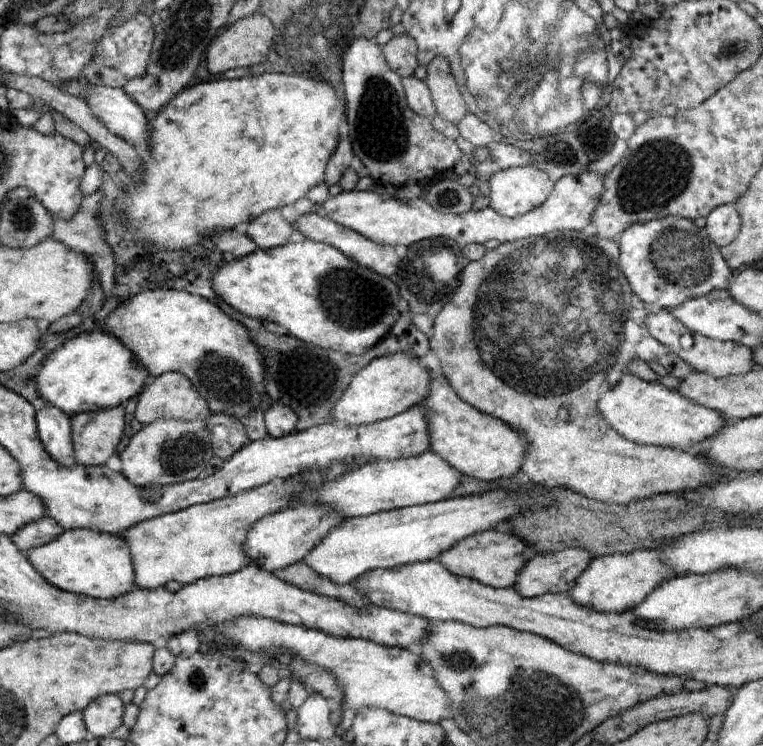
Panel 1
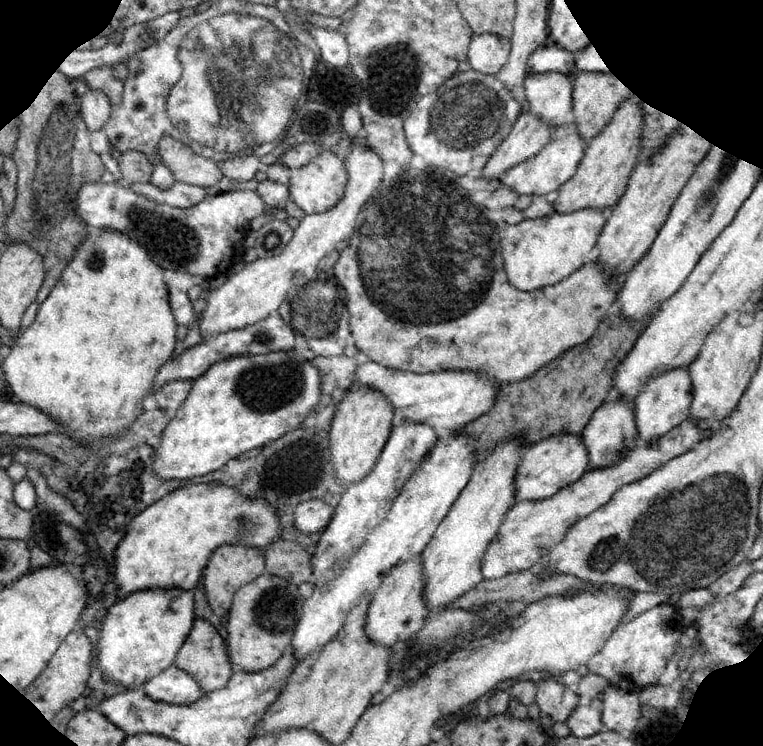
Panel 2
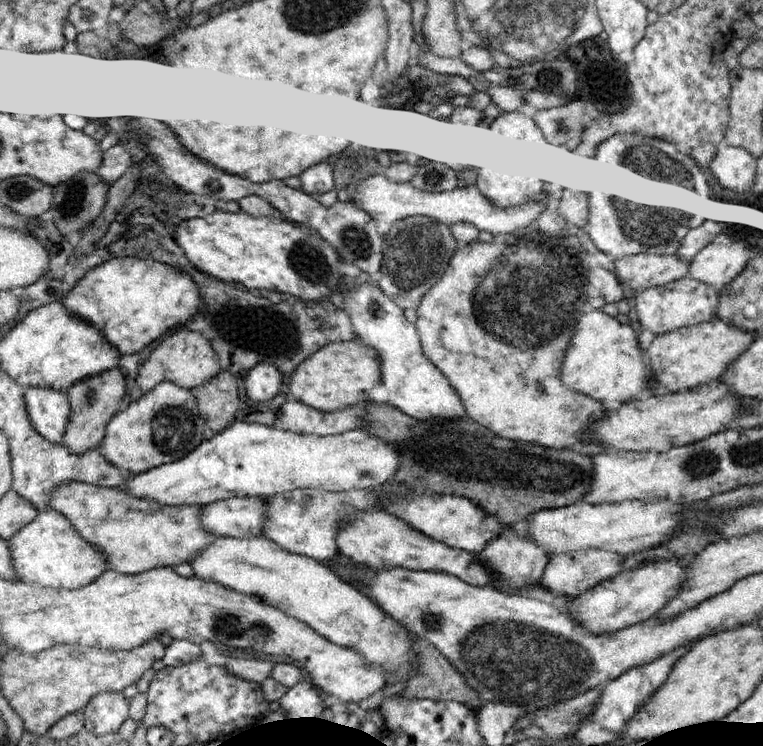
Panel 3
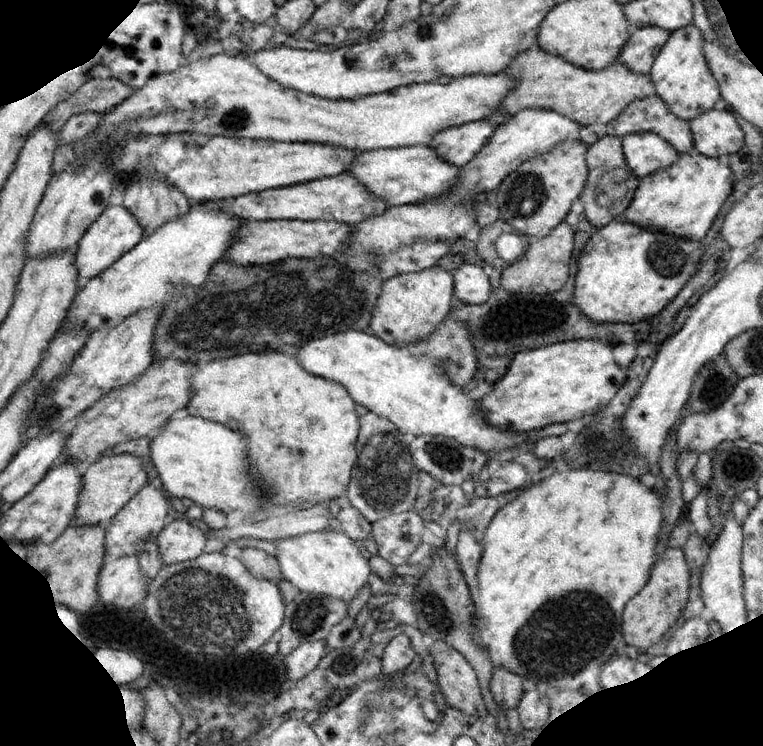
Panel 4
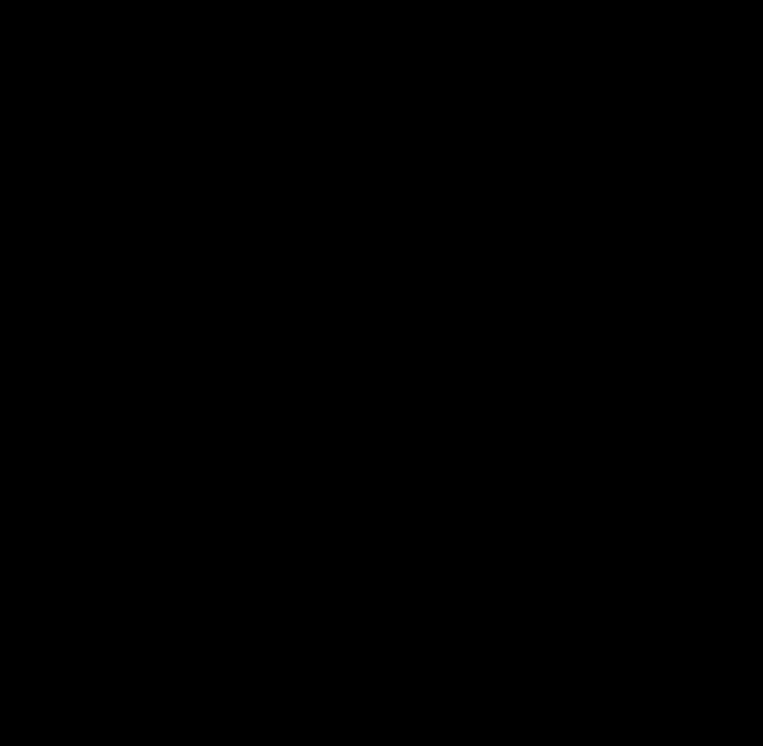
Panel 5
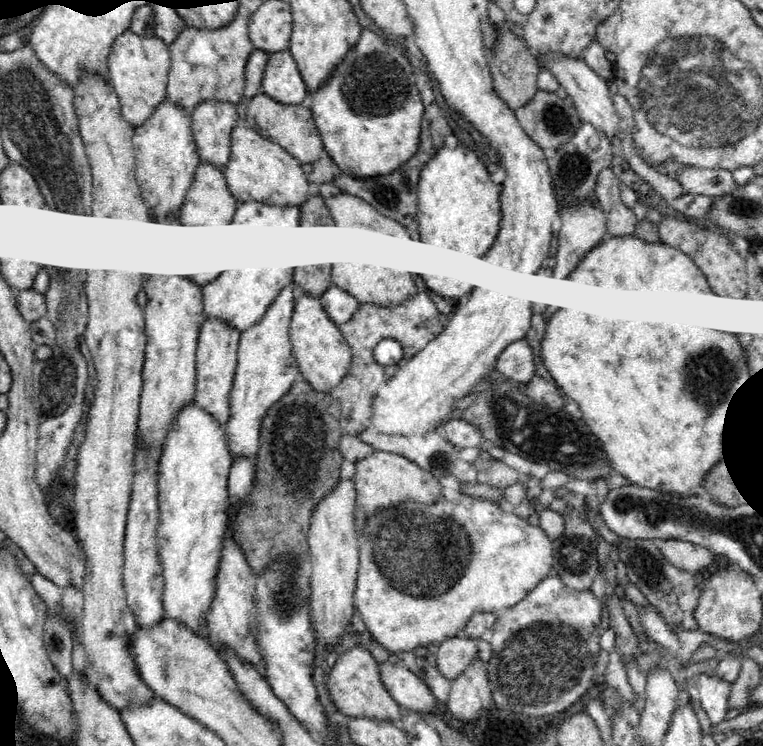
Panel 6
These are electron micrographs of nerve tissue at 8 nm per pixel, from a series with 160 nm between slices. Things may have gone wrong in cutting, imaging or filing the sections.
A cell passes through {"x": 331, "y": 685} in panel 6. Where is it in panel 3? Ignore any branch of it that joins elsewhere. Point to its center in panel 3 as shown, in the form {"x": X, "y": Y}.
{"x": 689, "y": 358}

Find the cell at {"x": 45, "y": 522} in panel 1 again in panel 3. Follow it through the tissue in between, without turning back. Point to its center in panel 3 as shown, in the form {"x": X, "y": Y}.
{"x": 7, "y": 518}

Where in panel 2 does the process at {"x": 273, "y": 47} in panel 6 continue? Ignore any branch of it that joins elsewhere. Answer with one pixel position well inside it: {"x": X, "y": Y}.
{"x": 95, "y": 733}

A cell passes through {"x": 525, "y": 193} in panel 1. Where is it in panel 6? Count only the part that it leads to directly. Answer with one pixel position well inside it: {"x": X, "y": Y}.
{"x": 422, "y": 571}

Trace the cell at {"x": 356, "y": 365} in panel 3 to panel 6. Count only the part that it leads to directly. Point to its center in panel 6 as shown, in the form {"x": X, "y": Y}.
{"x": 321, "y": 355}

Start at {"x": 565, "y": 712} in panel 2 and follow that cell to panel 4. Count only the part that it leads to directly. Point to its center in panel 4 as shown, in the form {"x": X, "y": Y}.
{"x": 292, "y": 15}

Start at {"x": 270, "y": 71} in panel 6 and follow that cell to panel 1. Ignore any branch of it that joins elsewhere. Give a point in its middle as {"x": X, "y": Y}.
{"x": 56, "y": 429}

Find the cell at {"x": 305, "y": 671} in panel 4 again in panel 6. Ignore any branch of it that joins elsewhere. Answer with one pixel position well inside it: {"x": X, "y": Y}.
{"x": 662, "y": 692}

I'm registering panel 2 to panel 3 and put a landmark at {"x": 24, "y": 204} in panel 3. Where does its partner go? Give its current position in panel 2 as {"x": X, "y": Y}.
{"x": 11, "y": 561}

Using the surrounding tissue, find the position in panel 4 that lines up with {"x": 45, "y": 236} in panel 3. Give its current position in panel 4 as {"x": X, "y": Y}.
{"x": 721, "y": 309}

